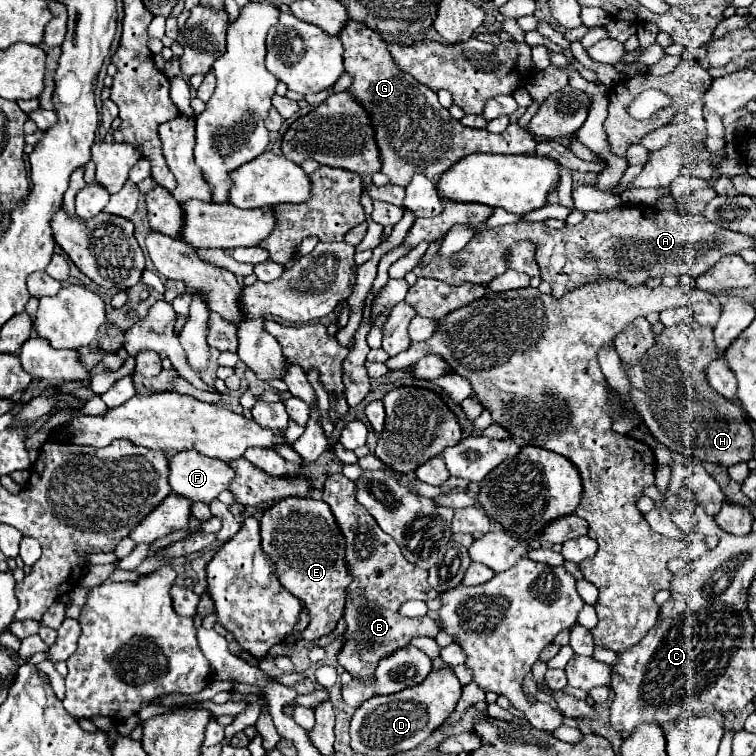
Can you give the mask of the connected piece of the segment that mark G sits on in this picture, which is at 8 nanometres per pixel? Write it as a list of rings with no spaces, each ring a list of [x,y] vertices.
[[[349,19],[339,37],[345,45],[345,71],[353,75],[349,91],[373,119],[381,149],[381,171],[391,179],[391,183],[405,187],[415,173],[423,173],[437,181],[441,173],[471,153],[535,155],[537,141],[527,135],[517,121],[509,123],[501,135],[491,135],[487,129],[469,129],[455,121],[449,111],[439,105],[437,95],[429,87],[419,85],[419,81],[395,67],[385,41],[373,29]]]

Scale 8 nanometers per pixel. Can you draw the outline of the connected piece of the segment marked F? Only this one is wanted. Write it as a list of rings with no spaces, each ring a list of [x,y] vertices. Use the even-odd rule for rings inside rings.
[[[197,451],[169,453],[169,485],[171,485],[171,491],[175,495],[183,495],[185,499],[209,503],[231,483],[233,477],[235,477],[235,471],[227,463],[223,463],[221,459],[211,459],[211,457],[205,457]]]

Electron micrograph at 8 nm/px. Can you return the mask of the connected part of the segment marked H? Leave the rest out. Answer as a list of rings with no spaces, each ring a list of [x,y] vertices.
[[[693,317],[673,327],[665,327],[655,345],[639,363],[621,363],[631,383],[635,411],[649,427],[651,435],[675,453],[687,459],[699,459],[731,467],[739,461],[753,459],[751,427],[739,405],[723,399],[705,379],[707,365],[717,359],[713,327],[699,325]]]

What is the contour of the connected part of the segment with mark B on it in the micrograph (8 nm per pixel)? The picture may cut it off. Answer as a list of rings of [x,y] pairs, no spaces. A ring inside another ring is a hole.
[[[333,473],[327,477],[323,485],[321,499],[331,505],[331,513],[339,523],[339,529],[345,537],[345,559],[347,569],[351,571],[353,583],[347,587],[347,605],[343,611],[343,619],[347,629],[343,633],[343,647],[337,655],[337,663],[351,673],[353,679],[371,679],[375,675],[375,667],[383,655],[391,655],[391,651],[399,651],[399,647],[407,647],[413,637],[431,637],[439,633],[435,621],[423,617],[403,617],[399,615],[399,607],[409,599],[437,597],[427,583],[427,571],[409,563],[399,545],[381,531],[377,521],[367,513],[363,505],[355,499],[355,483],[349,481],[341,473]]]

